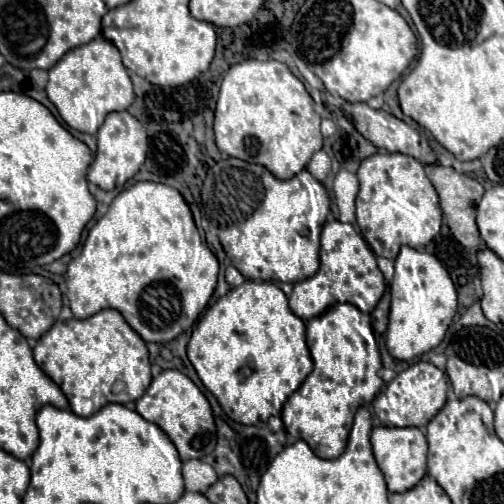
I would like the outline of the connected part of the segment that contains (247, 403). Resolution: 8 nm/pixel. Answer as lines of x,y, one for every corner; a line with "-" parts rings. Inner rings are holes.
246,280
208,308
194,326
188,342
188,358
226,416
240,424
264,424
270,416
278,416
288,396
296,392
312,372
312,358
304,340
304,320
290,310
288,298
274,282

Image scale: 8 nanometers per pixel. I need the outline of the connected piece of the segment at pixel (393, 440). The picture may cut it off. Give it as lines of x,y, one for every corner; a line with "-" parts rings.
376,426
370,436
374,458
386,478
386,486
390,492
406,492
416,482
422,480
426,474
426,436
418,428
388,428
388,426

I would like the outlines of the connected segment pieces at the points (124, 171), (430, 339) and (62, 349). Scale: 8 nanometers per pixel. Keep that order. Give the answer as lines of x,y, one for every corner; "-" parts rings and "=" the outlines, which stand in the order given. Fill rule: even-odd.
112,112
108,114
106,122
100,126
96,138
98,138
98,150
88,170
88,180
102,190
122,188
140,170
140,166
146,160
146,148
148,148
146,128
138,124
138,120
128,112
=
402,246
396,258
396,272
390,282
392,306
386,330
386,348
398,360
414,360
416,356
436,348
454,314
456,314
456,288
448,270
428,252
=
100,310
86,320
56,322
34,348
36,364
60,386
70,408
78,416
92,416
104,404
130,404
138,400
152,382
148,348
144,340
124,322
118,310
-
116,382
124,382
122,392
114,392

